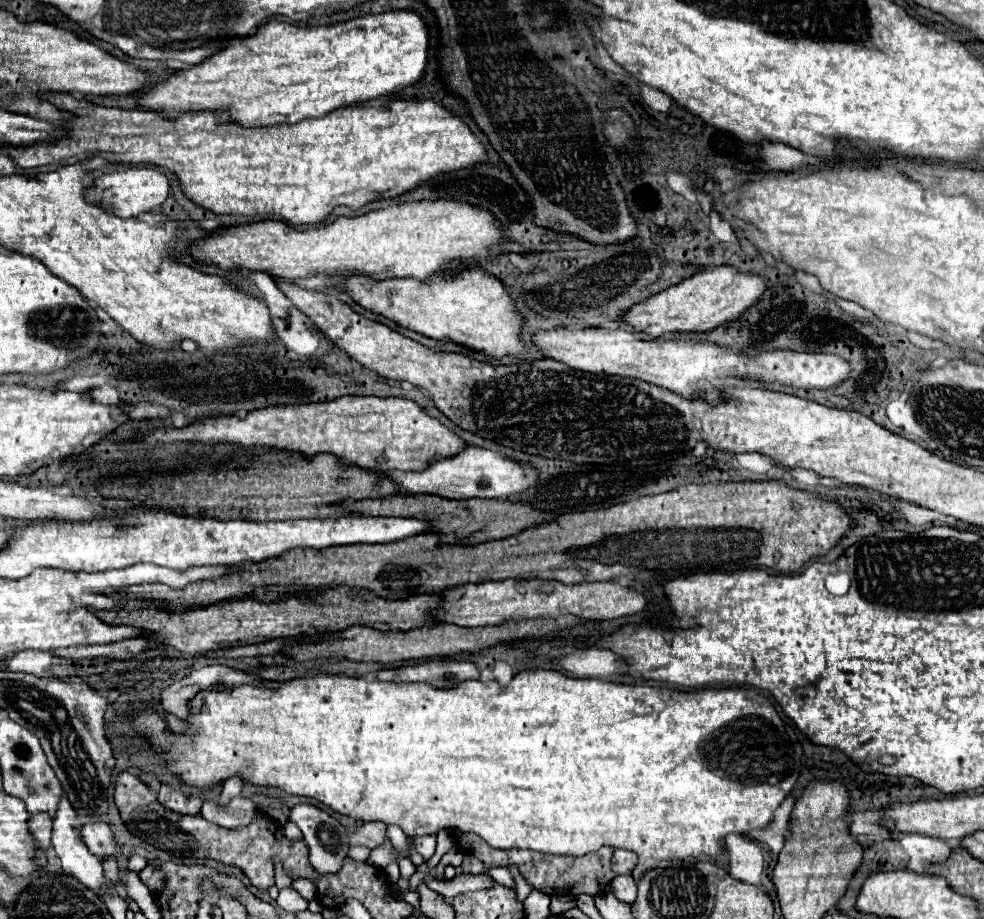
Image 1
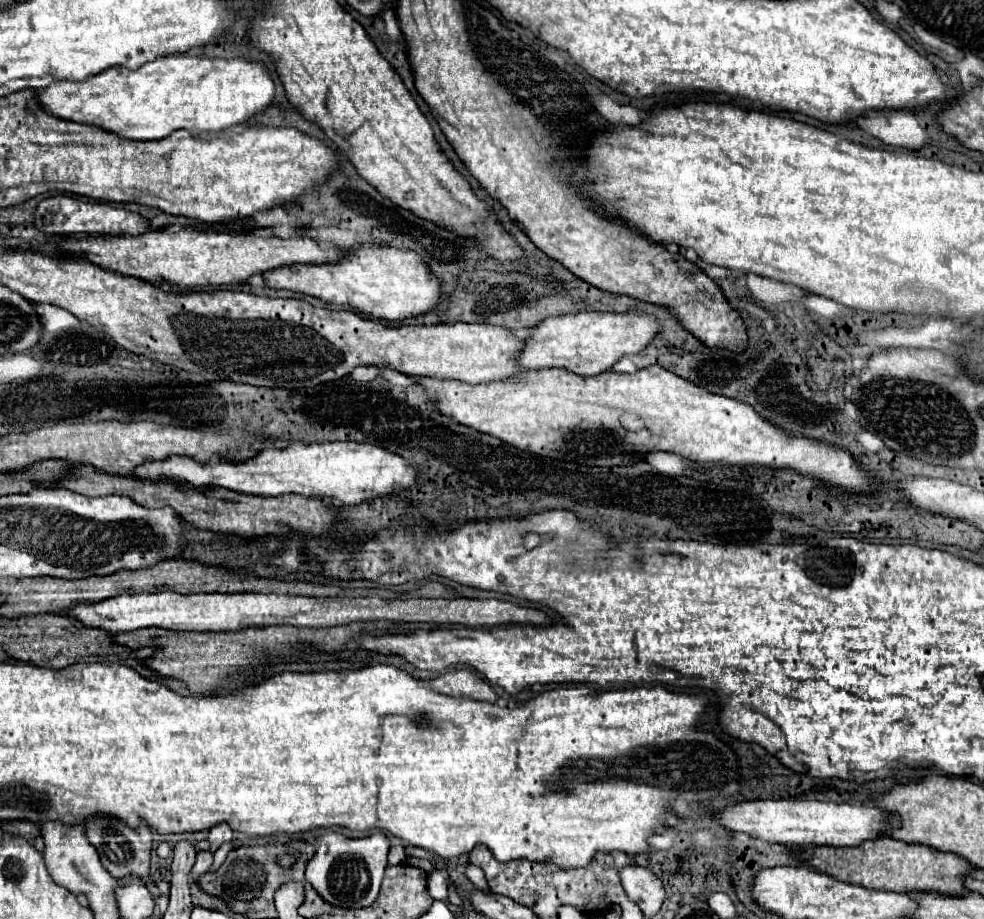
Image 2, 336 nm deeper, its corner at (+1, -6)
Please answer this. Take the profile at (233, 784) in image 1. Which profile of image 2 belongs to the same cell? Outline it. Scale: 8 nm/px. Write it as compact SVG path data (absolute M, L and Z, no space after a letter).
M221 822L221 824L217 824L217 826L213 826L211 830L209 830L209 842L211 842L211 852L215 852L223 842L229 842L233 838L233 830L229 828L229 824L225 824L225 822Z

